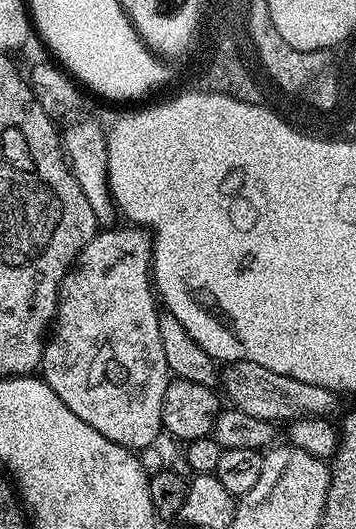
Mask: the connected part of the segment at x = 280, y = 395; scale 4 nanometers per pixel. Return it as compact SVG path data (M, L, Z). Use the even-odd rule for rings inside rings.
M252 360L230 362L221 373L221 387L234 408L252 415L255 419L265 419L276 423L289 423L306 417L330 418L338 409L340 396L328 388L304 383L287 375L280 375Z

